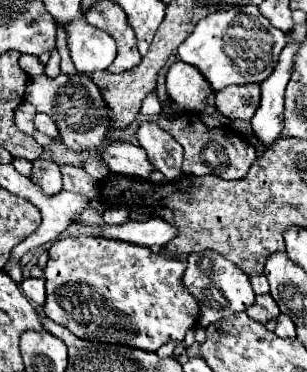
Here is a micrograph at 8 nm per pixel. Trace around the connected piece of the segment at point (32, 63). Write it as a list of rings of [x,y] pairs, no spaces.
[[[23,54],[23,56],[21,56],[21,68],[23,68],[29,76],[37,76],[37,74],[43,74],[45,64],[41,64],[37,56],[27,56],[27,54]]]

